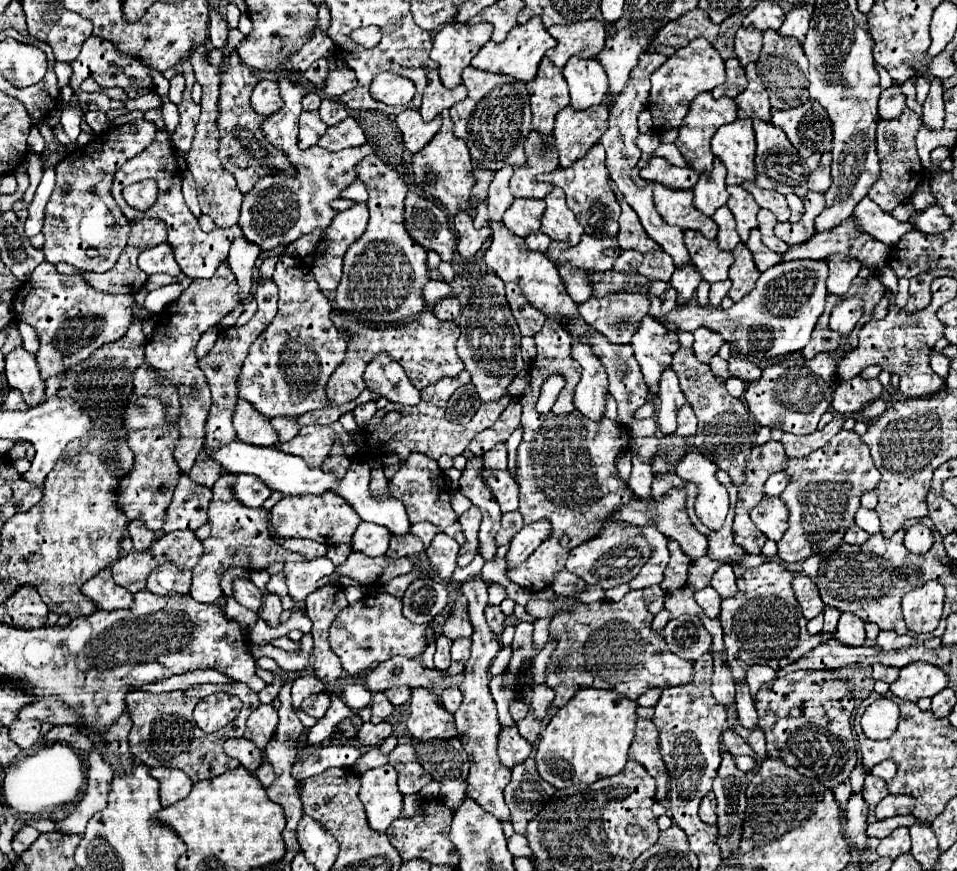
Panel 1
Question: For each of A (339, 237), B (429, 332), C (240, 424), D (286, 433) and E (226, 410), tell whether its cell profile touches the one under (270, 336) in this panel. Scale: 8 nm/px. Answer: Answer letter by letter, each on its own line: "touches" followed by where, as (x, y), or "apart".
A: touches (314, 278)
B: touches (344, 356)
C: touches (255, 407)
D: touches (284, 416)
E: touches (258, 336)

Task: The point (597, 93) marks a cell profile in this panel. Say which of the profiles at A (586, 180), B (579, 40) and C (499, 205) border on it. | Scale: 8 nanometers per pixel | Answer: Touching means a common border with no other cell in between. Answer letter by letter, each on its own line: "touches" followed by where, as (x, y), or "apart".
A: apart
B: touches (579, 57)
C: apart

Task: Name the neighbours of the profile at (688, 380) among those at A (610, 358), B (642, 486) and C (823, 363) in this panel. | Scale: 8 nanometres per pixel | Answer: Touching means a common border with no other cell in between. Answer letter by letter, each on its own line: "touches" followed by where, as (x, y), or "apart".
A: apart
B: apart
C: touches (751, 414)

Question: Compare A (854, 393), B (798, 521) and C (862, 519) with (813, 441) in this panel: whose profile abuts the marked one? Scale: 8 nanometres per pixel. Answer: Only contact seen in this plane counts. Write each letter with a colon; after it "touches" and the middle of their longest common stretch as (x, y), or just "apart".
A: touches (841, 414)
B: touches (816, 449)
C: apart

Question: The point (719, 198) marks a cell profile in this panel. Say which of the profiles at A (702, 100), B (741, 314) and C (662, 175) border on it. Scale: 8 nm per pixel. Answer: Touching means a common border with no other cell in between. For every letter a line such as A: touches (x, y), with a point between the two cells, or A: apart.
A: touches (709, 169)
B: apart
C: touches (697, 181)

